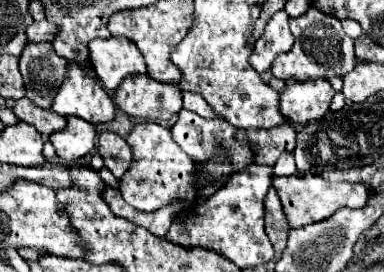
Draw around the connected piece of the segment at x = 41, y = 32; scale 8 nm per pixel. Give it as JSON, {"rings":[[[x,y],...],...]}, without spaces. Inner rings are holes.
{"rings":[[[40,21],[40,23],[32,23],[28,27],[28,41],[54,41],[56,39],[56,33],[58,33],[58,25],[50,23],[50,21]]]}

